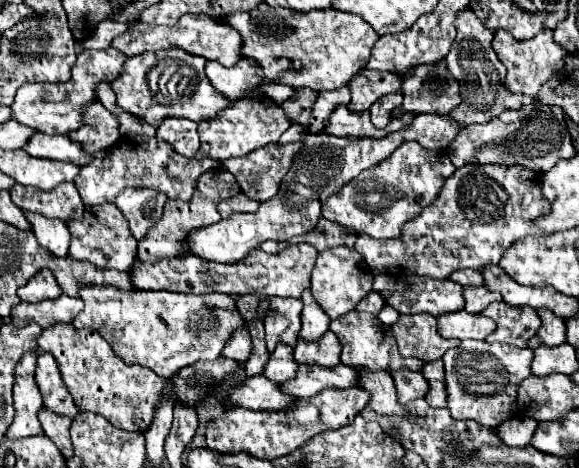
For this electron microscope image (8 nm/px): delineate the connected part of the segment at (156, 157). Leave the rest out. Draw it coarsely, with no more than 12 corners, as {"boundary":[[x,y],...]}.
{"boundary":[[149,136],[125,138],[75,176],[87,208],[123,188],[191,200],[217,160],[179,156]]}

